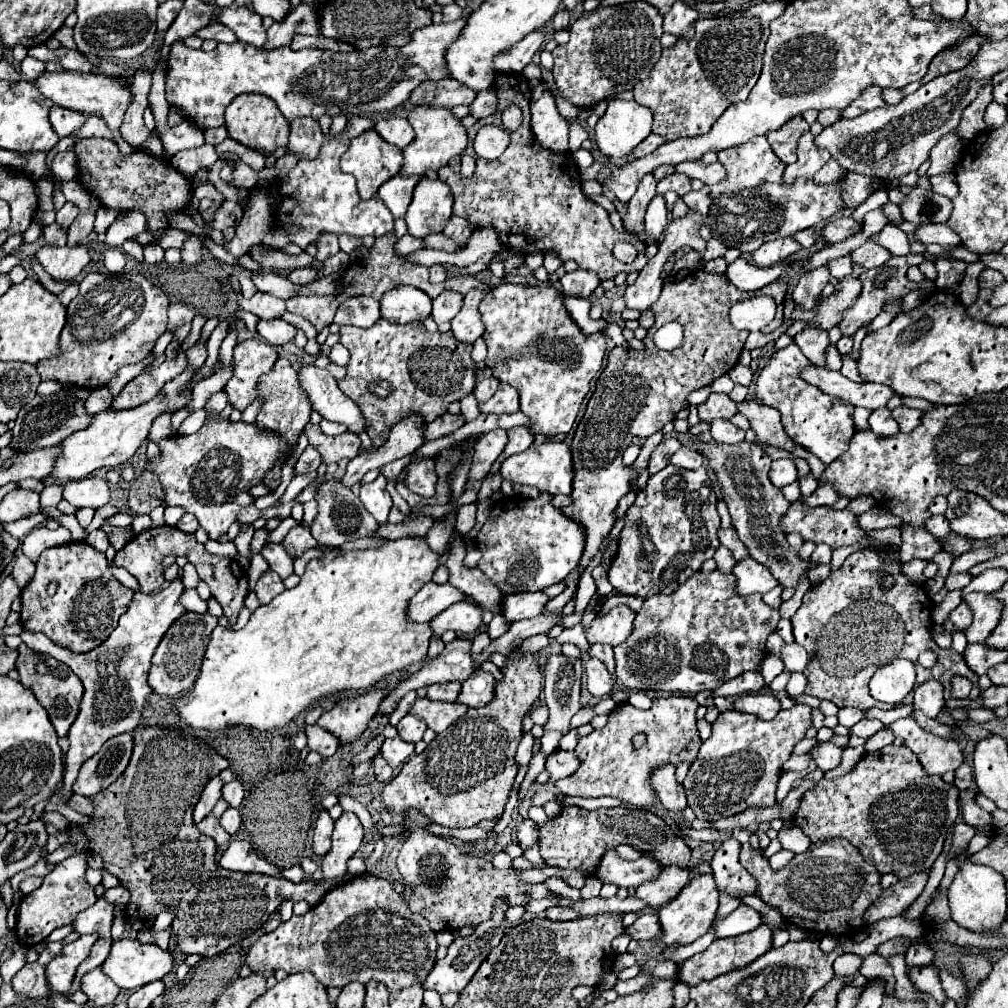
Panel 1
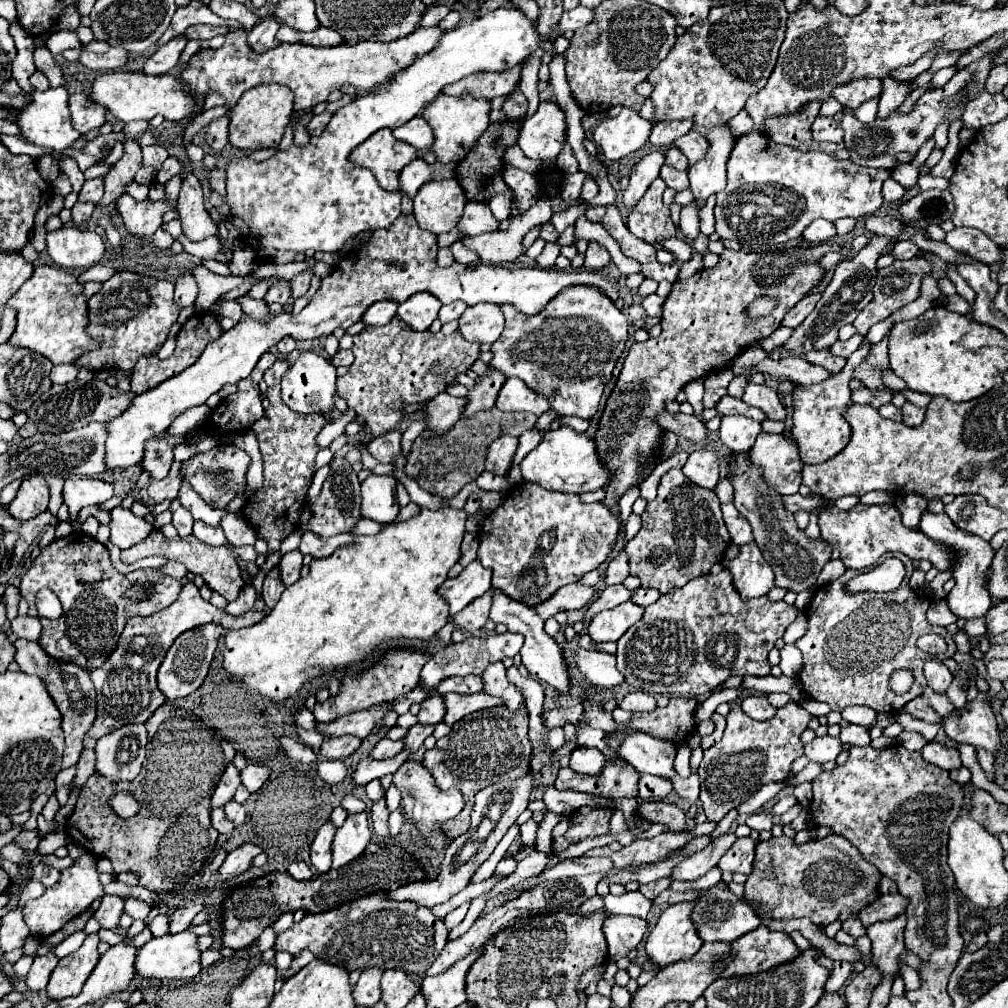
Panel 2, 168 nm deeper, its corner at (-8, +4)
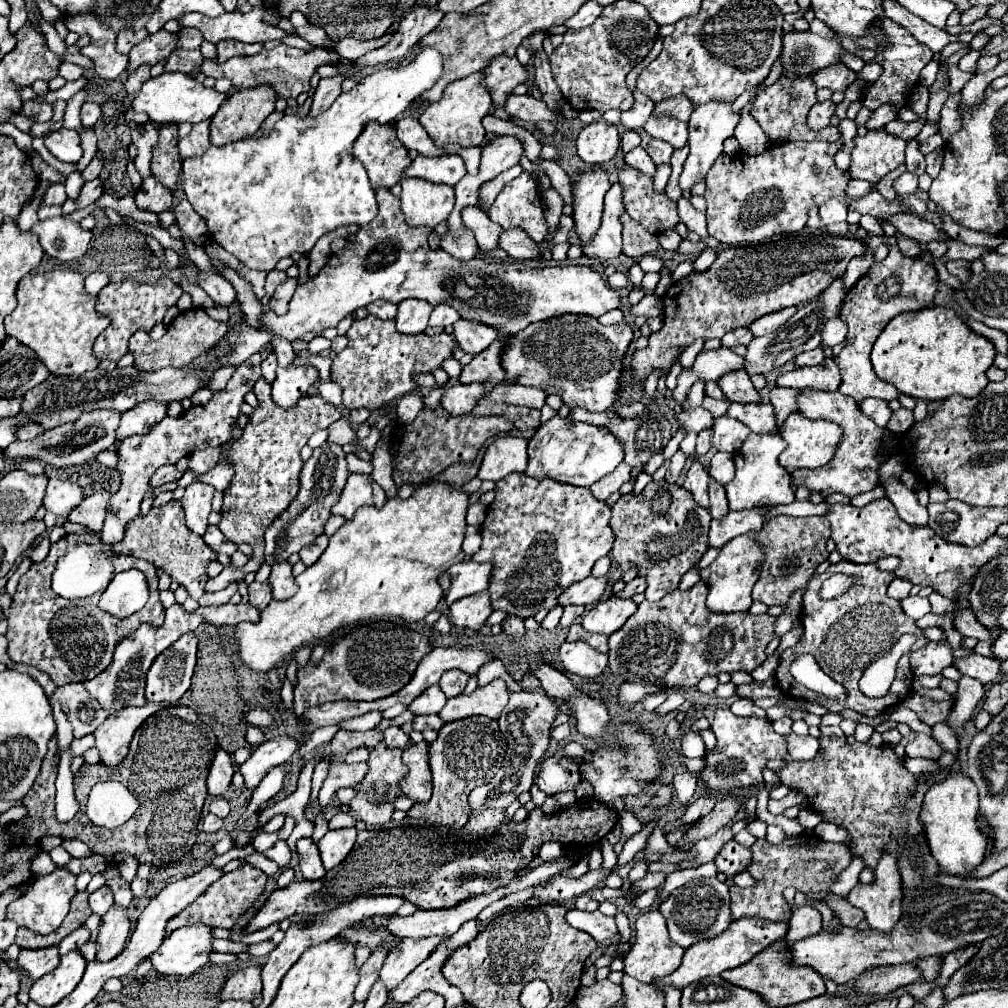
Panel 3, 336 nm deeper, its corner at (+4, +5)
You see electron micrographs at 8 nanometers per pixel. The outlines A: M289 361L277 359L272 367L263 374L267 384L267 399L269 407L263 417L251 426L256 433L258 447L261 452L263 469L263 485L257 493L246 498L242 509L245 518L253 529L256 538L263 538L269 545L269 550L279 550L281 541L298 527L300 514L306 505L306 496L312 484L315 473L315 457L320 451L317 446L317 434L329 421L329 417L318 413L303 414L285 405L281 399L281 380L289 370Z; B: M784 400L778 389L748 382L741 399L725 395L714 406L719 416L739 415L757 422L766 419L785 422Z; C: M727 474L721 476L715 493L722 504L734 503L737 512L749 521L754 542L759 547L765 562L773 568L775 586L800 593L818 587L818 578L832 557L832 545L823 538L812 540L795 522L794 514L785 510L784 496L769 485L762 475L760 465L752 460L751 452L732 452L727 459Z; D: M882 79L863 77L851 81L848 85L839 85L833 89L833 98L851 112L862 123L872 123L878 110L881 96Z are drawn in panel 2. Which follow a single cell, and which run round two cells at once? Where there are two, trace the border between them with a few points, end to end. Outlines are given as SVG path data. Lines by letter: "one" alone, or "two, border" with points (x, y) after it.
A: one
B: two, border (741, 398), (746, 404), (759, 409), (766, 417)
C: two, border (726, 474), (732, 484), (732, 502)
D: two, border (879, 96), (865, 100), (852, 112)

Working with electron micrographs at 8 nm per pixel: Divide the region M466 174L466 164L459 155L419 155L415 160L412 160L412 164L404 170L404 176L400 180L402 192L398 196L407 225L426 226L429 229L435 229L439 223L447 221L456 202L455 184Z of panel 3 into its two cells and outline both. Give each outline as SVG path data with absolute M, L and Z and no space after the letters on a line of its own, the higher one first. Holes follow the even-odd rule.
M447 154L443 156L417 156L404 170L406 178L422 178L434 184L455 187L455 184L466 175L466 164L461 156Z
M406 178L400 180L400 183L402 192L398 197L407 225L413 227L426 226L429 229L435 229L439 223L447 221L456 202L454 187L434 184L422 178Z

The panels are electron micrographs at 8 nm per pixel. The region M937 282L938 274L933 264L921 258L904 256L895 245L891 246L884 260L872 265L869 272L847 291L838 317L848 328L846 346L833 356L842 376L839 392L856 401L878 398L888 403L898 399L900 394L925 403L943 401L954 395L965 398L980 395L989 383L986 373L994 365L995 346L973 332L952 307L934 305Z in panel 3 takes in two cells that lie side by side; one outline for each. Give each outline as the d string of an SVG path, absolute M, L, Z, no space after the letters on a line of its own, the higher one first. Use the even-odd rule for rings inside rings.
M895 245L891 246L884 260L872 265L869 272L847 291L838 317L848 328L846 346L837 356L833 356L842 376L839 392L856 401L878 398L889 403L899 398L897 388L879 379L873 371L871 349L892 318L903 312L921 311L934 305L937 282L938 274L933 264L921 258L904 256L899 246Z
M930 305L921 311L903 312L892 318L877 337L870 360L879 379L893 385L900 394L929 403L933 400L943 401L954 395L965 398L980 395L989 383L986 373L994 365L995 356L995 346L987 338L973 332L952 307Z

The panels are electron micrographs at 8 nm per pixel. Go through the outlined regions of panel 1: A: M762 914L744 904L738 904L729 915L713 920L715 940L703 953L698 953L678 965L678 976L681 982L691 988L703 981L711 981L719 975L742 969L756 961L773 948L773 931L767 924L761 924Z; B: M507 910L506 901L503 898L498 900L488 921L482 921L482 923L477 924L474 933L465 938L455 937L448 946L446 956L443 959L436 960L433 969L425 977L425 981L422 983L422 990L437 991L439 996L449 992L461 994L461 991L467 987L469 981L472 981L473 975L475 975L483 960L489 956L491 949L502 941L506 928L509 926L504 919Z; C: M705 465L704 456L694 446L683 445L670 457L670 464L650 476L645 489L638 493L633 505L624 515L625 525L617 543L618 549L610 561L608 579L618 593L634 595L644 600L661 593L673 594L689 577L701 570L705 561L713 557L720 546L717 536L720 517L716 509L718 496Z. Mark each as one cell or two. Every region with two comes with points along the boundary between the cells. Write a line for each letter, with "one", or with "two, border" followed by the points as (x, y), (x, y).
A: two, border (760, 924), (743, 934), (715, 940)
B: one
C: two, border (670, 464), (686, 470), (695, 470), (701, 465), (704, 466)

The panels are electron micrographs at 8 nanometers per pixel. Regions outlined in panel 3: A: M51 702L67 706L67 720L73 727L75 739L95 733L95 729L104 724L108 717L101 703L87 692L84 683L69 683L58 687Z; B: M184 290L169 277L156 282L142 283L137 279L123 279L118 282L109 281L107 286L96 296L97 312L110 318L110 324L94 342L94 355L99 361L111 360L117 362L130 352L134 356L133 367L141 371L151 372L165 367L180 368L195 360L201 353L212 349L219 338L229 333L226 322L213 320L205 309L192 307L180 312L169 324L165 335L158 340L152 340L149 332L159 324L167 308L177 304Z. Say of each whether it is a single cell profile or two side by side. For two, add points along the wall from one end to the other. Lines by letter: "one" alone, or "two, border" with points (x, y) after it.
A: one
B: two, border (148, 333), (144, 329), (138, 330), (128, 340), (128, 351)

